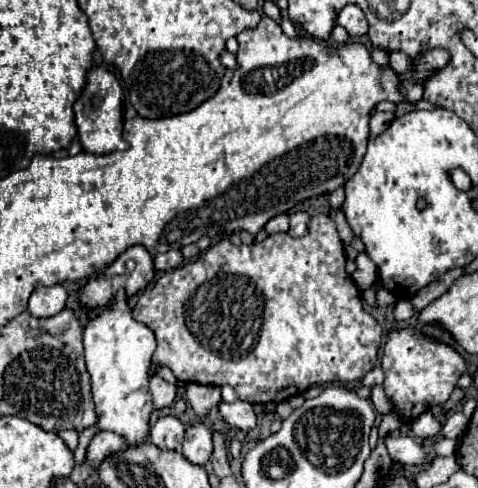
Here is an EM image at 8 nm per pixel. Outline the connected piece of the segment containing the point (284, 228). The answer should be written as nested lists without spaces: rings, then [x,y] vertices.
[[[282,214],[282,216],[276,216],[272,218],[266,226],[264,226],[264,232],[266,234],[278,234],[278,232],[288,232],[288,216]]]

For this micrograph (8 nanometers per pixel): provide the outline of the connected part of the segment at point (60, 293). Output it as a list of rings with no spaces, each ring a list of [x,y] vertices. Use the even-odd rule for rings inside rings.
[[[62,284],[36,288],[30,296],[28,312],[38,318],[50,318],[50,316],[56,316],[58,312],[64,310],[66,300],[68,300],[68,292]]]

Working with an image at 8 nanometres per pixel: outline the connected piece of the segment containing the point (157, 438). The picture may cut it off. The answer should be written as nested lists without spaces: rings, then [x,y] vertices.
[[[160,416],[150,428],[150,440],[160,450],[178,450],[184,440],[184,424],[176,416]]]

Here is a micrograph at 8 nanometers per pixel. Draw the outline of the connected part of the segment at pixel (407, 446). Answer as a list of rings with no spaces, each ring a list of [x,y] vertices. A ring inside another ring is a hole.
[[[387,434],[384,442],[392,462],[400,466],[432,464],[440,456],[454,456],[454,450],[456,450],[456,440],[448,440],[448,438],[420,442],[408,435],[392,437]]]

